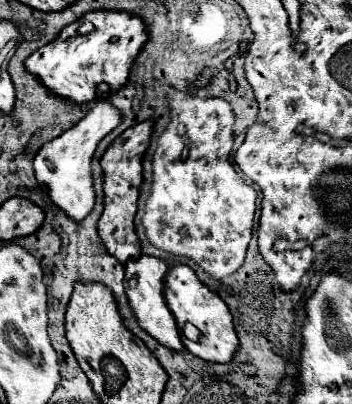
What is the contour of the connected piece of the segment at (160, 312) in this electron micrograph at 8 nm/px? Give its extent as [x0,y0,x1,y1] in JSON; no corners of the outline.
[125,254,183,350]

